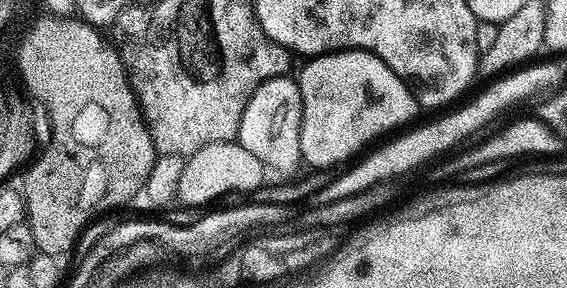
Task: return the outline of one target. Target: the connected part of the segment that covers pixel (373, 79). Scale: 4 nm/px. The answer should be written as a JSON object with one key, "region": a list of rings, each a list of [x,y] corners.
{"region":[[[345,50],[313,56],[305,64],[308,65],[298,75],[302,94],[300,158],[305,165],[312,168],[343,165],[373,142],[413,123],[412,115],[418,112],[416,94],[406,81],[390,70],[390,66],[386,66],[386,62],[382,62],[382,58],[369,52]]]}

